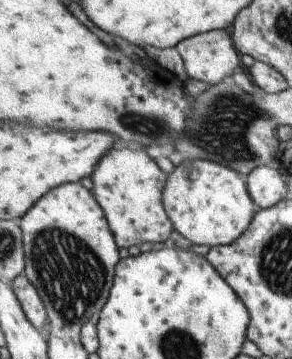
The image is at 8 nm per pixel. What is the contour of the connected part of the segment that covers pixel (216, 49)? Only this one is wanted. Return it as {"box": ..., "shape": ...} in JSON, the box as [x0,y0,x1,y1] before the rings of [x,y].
{"box":[174,30,241,86],"shape":[[[211,30],[178,41],[174,48],[181,56],[187,79],[204,81],[214,86],[241,68],[240,55],[235,51],[225,30]]]}

